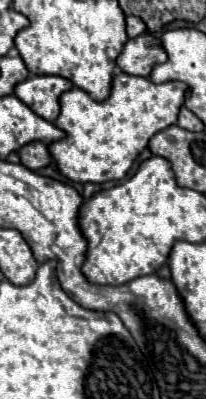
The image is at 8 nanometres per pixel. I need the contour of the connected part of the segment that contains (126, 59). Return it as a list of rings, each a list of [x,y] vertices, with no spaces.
[[[150,34],[130,38],[124,44],[122,54],[116,58],[116,66],[134,76],[148,76],[152,66],[160,62],[166,62],[166,52]]]

